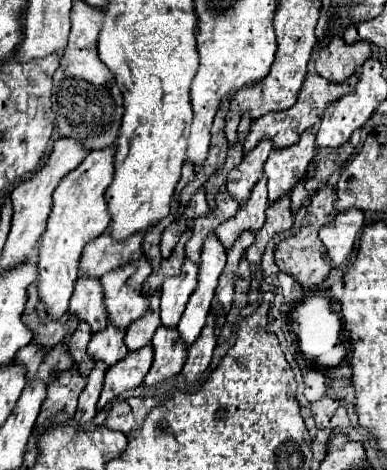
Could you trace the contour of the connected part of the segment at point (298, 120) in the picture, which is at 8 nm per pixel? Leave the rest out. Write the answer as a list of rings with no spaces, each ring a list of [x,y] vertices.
[[[309,73],[307,79],[303,81],[301,91],[299,91],[297,103],[295,103],[291,109],[287,109],[287,111],[277,111],[277,113],[267,113],[267,115],[263,115],[263,117],[259,117],[259,119],[255,119],[255,121],[251,123],[251,131],[249,131],[249,135],[247,135],[245,143],[243,143],[243,151],[245,151],[245,153],[253,151],[253,147],[257,147],[257,143],[261,143],[261,141],[265,141],[265,139],[273,141],[273,143],[275,143],[275,149],[285,149],[285,147],[297,143],[299,137],[301,137],[301,133],[303,133],[305,129],[309,129],[309,127],[313,127],[313,125],[317,125],[317,123],[321,121],[321,115],[323,115],[325,107],[331,105],[333,101],[341,99],[343,95],[351,93],[351,91],[355,89],[355,85],[357,85],[357,75],[351,75],[351,77],[349,77],[347,81],[343,81],[343,83],[331,83],[331,81],[321,79],[317,73]]]

